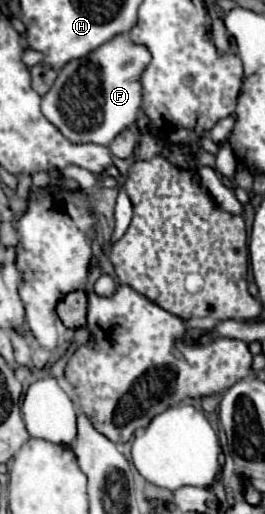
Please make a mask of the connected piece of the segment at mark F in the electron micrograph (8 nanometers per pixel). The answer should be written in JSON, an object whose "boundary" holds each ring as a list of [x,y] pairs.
{"boundary":[[[120,33],[88,53],[88,59],[68,61],[50,91],[42,97],[44,117],[74,143],[112,143],[120,131],[130,129],[136,121],[142,105],[140,77],[150,59],[146,45],[132,43],[128,35]]]}

